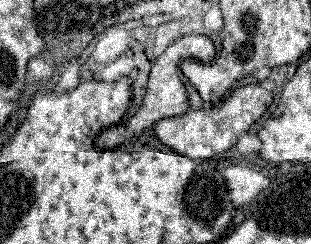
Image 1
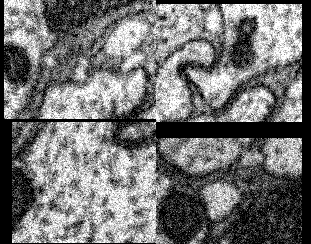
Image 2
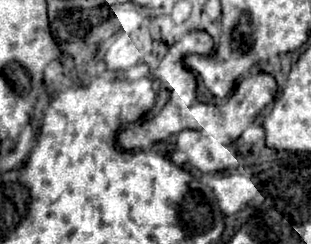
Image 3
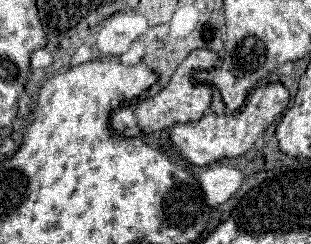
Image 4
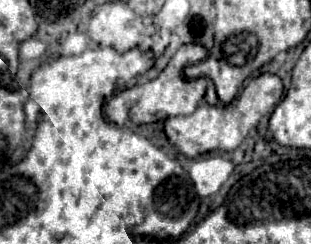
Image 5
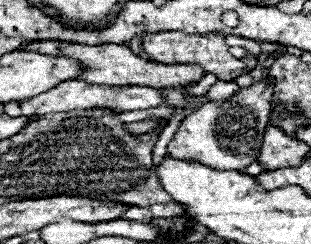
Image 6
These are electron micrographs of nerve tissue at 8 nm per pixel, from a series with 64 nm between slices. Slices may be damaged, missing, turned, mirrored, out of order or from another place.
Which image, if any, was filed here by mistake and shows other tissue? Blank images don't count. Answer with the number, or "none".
6

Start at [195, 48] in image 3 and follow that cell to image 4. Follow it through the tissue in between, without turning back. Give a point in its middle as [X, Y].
[183, 101]

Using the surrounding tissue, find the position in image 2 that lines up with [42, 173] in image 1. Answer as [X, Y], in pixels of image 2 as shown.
[42, 173]

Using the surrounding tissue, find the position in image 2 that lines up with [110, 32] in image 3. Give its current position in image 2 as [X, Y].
[105, 20]

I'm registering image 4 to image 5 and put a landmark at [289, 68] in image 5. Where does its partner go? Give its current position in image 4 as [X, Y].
[297, 77]

